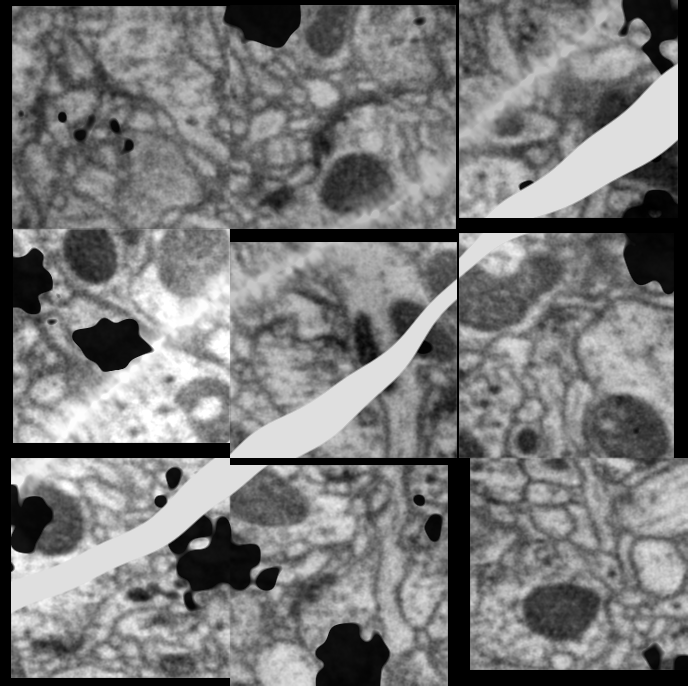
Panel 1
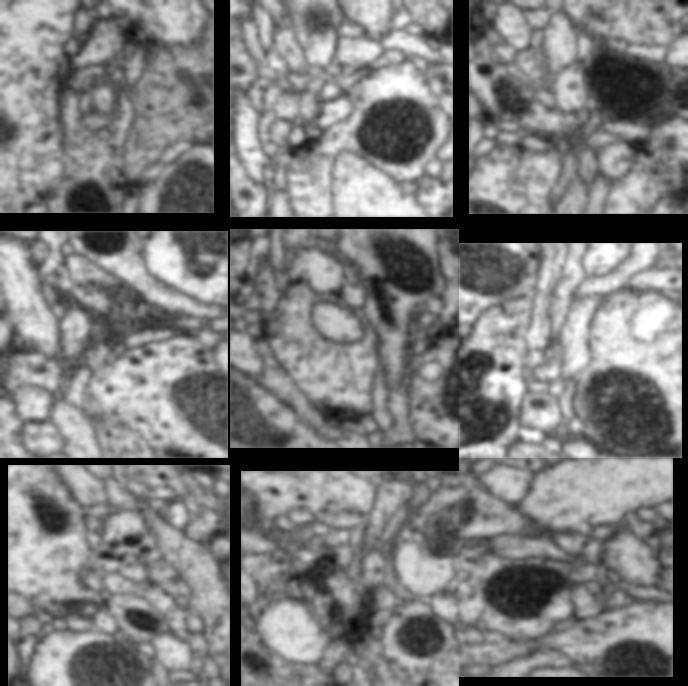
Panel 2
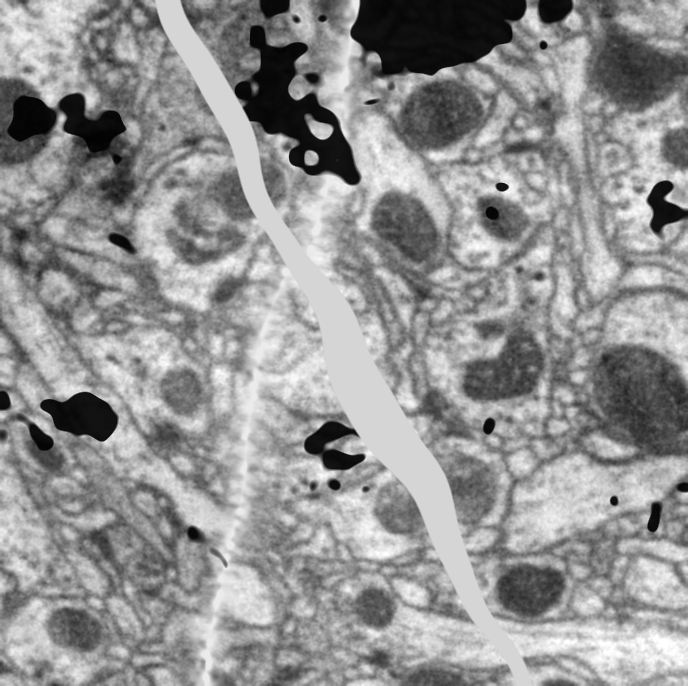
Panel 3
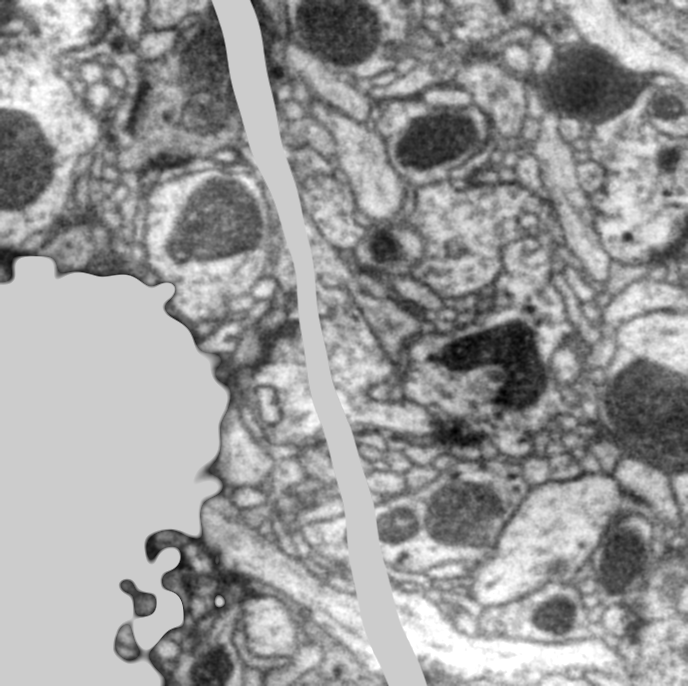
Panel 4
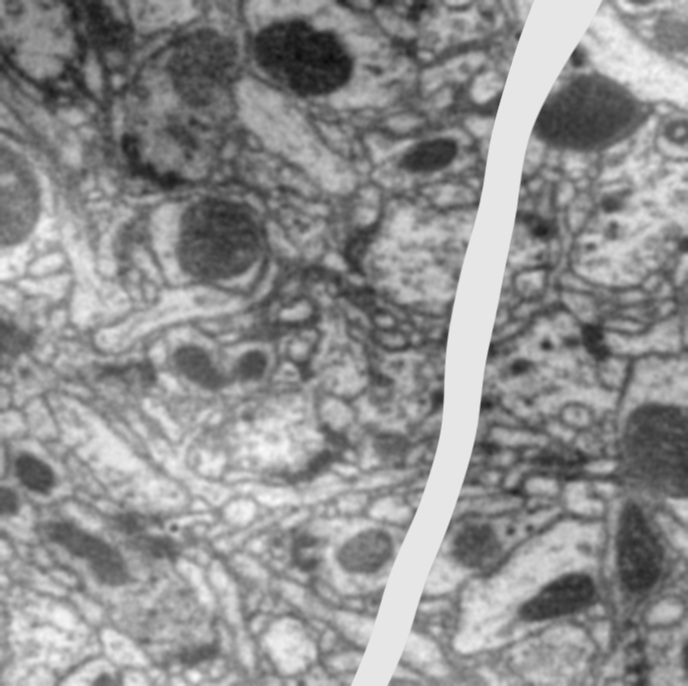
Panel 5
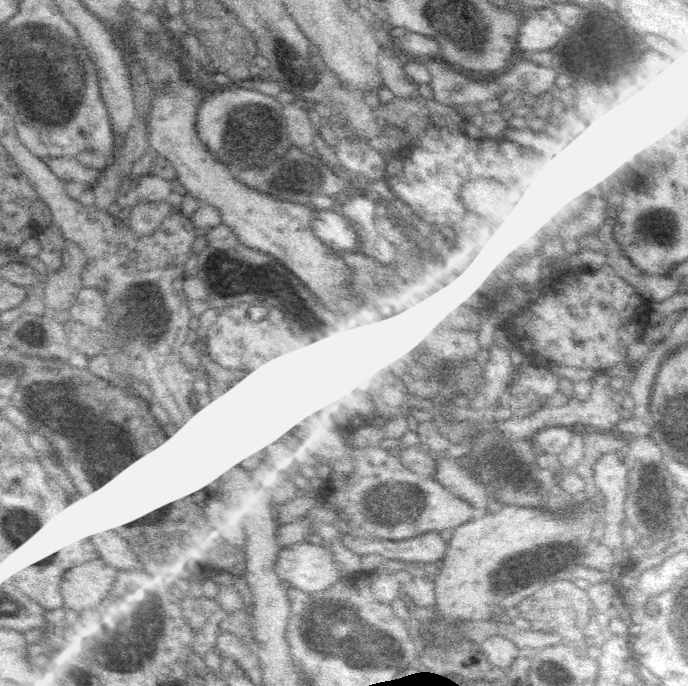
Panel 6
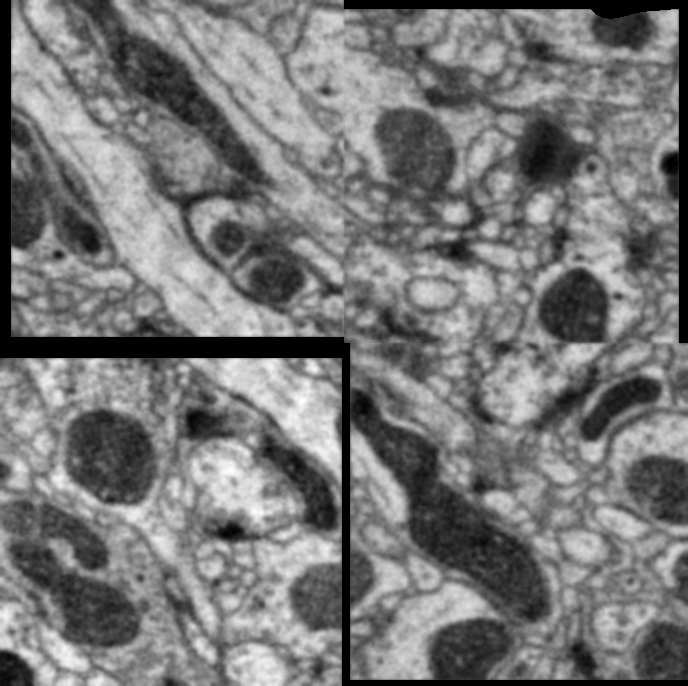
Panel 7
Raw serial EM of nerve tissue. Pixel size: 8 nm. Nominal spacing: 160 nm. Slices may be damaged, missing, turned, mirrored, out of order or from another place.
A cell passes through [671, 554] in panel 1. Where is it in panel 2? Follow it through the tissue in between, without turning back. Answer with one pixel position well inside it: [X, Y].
[634, 560]

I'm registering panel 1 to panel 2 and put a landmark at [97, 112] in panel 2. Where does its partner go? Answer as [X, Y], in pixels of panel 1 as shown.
[88, 176]

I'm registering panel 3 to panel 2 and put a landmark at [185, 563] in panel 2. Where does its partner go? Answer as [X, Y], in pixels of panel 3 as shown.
[149, 537]

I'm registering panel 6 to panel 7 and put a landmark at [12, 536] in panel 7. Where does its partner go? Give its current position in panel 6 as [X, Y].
[30, 386]

